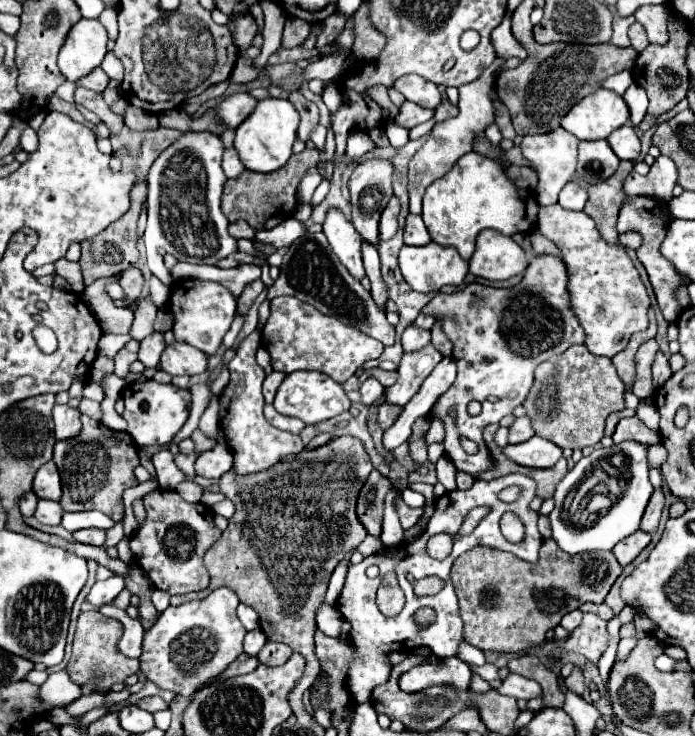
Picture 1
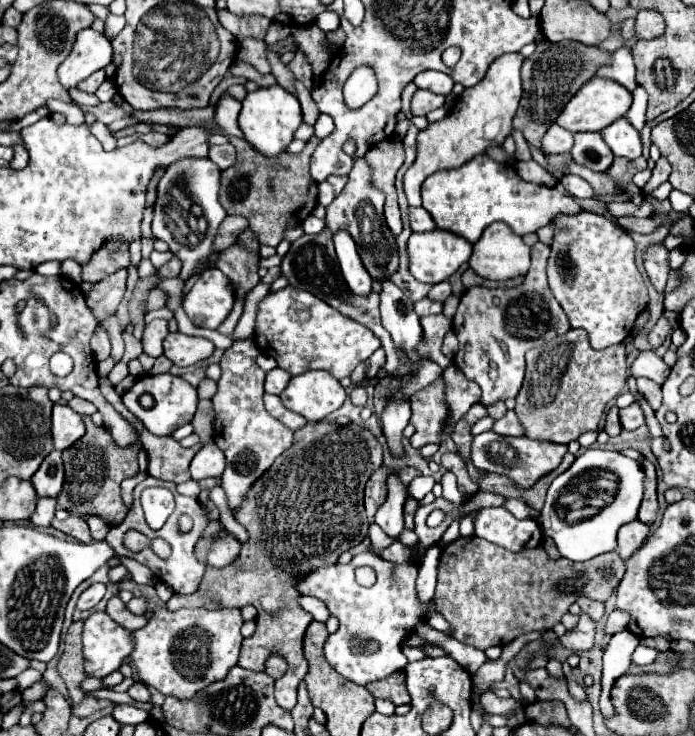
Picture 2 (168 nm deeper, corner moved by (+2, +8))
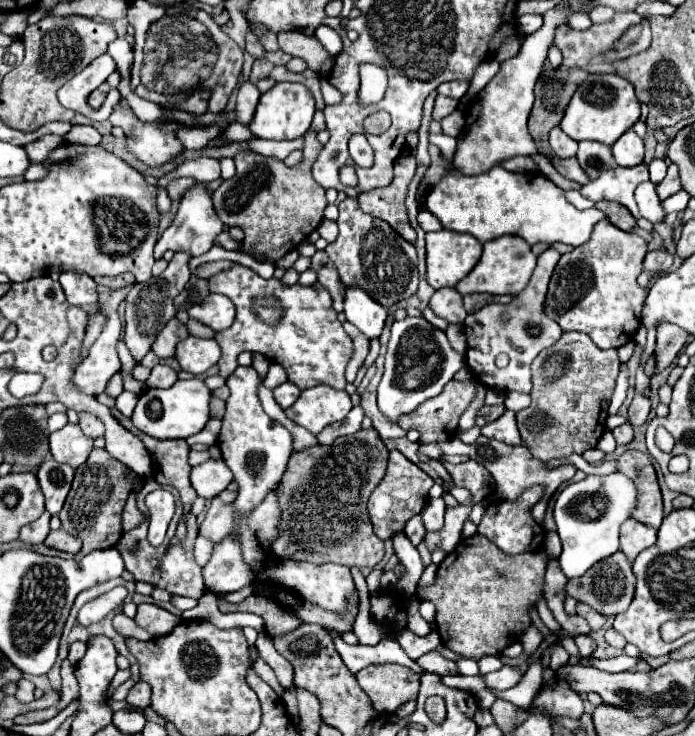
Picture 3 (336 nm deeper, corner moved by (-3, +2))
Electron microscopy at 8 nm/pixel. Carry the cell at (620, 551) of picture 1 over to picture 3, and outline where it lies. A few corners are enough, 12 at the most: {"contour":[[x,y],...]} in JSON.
{"contour":[[634,519],[620,529],[620,551],[634,561],[656,531]]}

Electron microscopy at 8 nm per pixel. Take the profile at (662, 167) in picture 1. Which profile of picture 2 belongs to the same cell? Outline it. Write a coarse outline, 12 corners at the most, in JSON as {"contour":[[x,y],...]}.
{"contour":[[665,157],[657,161],[651,179],[643,187],[651,193],[669,179],[671,165]]}

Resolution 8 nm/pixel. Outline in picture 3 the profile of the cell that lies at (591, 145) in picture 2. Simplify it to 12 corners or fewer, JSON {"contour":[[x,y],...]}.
{"contour":[[580,141],[576,159],[590,179],[616,167],[612,149]]}

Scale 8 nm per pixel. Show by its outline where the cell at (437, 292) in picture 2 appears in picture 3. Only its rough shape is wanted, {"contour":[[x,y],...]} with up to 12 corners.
{"contour":[[522,237],[484,243],[456,285],[468,293],[518,295],[536,255]]}

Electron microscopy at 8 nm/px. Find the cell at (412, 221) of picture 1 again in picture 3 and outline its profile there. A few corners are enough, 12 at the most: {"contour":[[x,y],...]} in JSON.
{"contour":[[430,211],[418,213],[420,227],[428,231],[440,231],[440,221]]}

